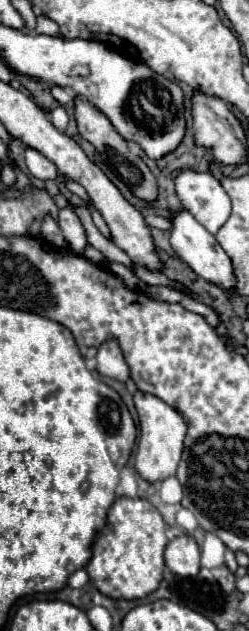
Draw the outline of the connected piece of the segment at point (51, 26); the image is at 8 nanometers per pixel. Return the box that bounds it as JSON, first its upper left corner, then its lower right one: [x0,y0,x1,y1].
[36,16,60,36]

